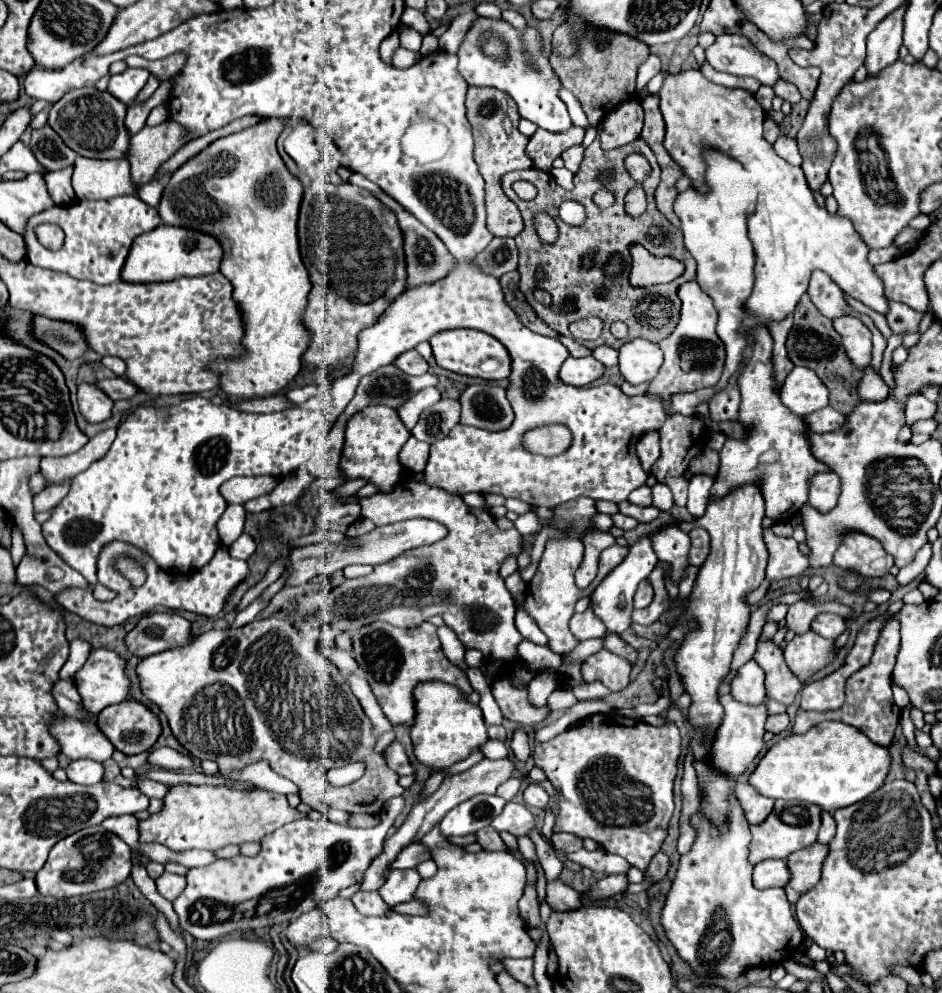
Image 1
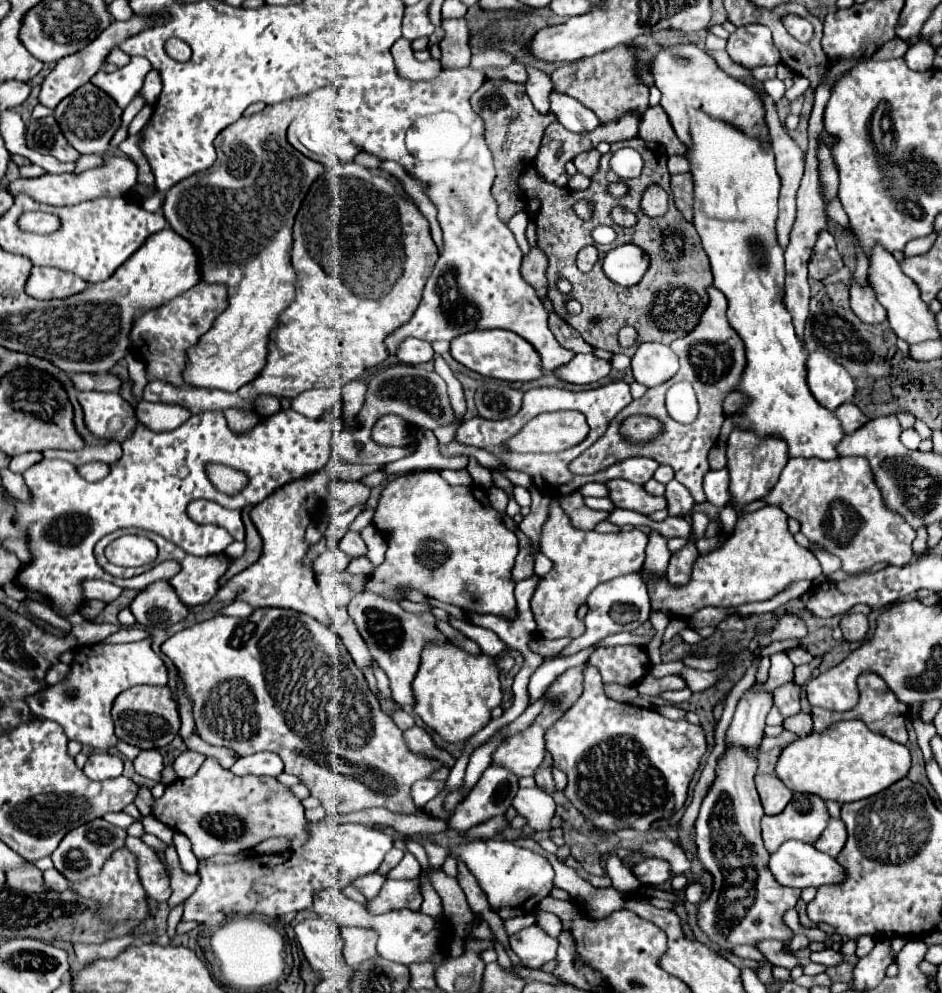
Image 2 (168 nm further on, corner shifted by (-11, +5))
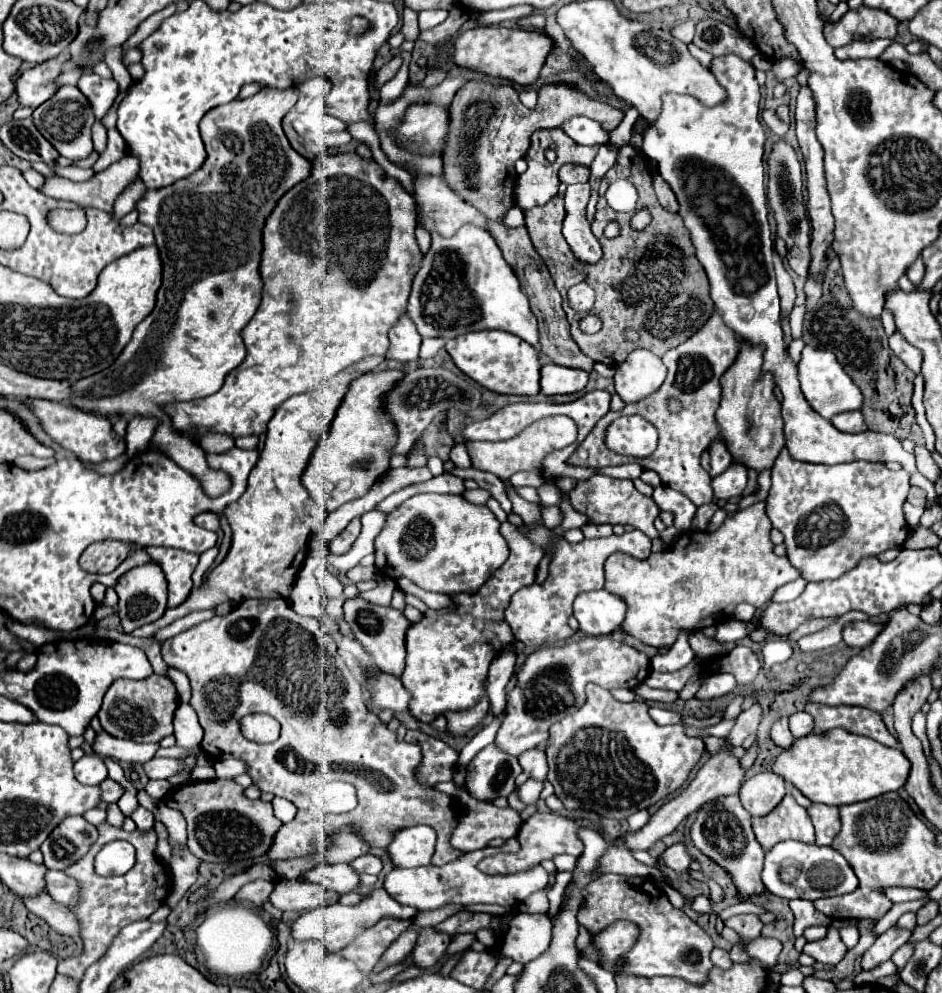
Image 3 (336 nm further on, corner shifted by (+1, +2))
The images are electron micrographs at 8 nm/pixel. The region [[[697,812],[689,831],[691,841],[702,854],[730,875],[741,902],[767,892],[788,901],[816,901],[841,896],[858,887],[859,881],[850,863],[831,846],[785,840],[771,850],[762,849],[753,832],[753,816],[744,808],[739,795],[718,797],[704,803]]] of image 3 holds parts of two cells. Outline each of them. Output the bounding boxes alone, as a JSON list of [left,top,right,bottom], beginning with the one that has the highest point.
[[689,795,767,902],[761,840,859,901]]

